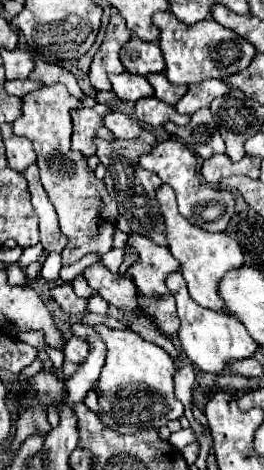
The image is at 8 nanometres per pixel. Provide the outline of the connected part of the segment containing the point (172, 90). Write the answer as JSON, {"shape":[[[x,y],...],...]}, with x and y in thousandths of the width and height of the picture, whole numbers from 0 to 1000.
{"shape":[[[614,155],[606,160],[561,160],[553,168],[583,185],[583,206],[598,206],[621,219],[644,219],[644,223],[667,223],[682,215],[682,206],[712,194],[705,181],[659,181]]]}

